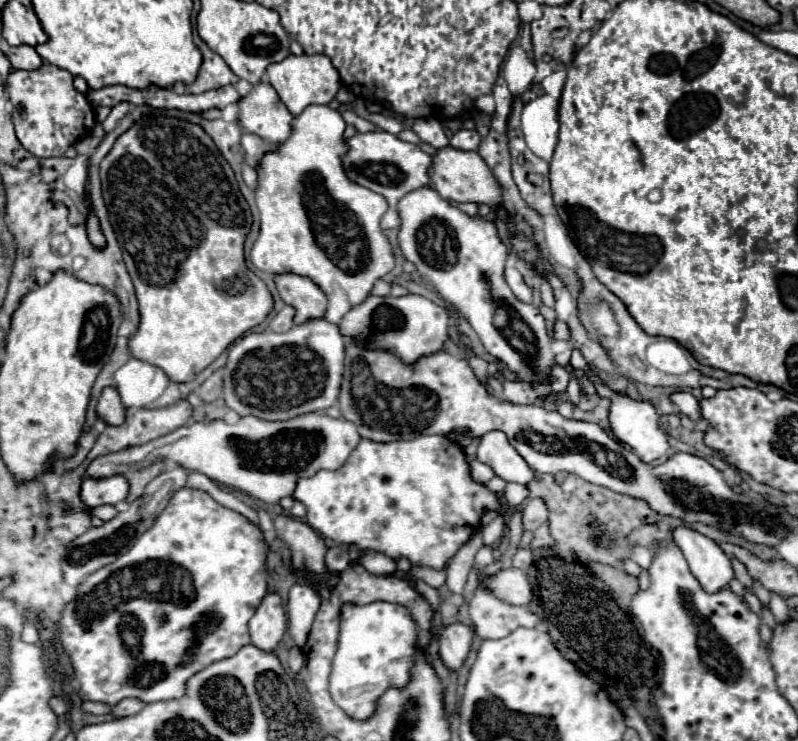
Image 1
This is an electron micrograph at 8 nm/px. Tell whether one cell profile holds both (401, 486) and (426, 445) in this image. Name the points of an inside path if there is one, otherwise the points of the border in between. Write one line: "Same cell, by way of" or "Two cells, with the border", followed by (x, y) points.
Same cell, by way of (416, 449)

